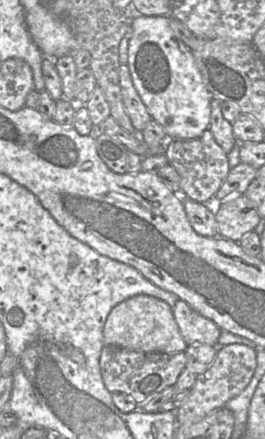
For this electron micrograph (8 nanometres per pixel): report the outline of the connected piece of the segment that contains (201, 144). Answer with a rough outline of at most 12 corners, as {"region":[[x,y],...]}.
{"region":[[209,128],[169,140],[164,153],[180,176],[179,195],[214,200],[231,169]]}

